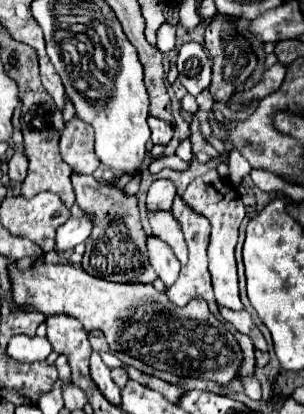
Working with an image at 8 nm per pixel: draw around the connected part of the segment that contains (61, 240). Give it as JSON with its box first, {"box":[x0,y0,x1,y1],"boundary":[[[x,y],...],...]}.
{"box":[56,215,94,251],"boundary":[[[80,215],[80,217],[70,217],[56,235],[56,251],[66,251],[74,249],[78,243],[84,243],[88,235],[92,233],[94,217],[92,215]]]}

